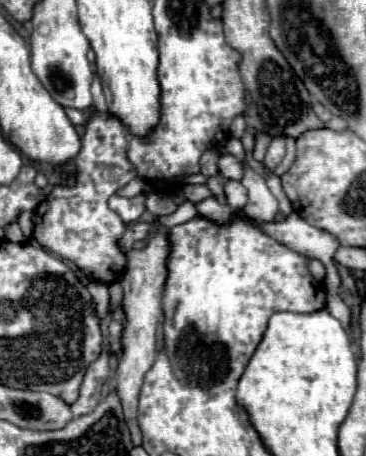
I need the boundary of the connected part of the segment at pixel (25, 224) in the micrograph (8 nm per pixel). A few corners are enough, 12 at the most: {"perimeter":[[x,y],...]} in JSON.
{"perimeter":[[32,212],[18,218],[26,242],[32,240]]}

